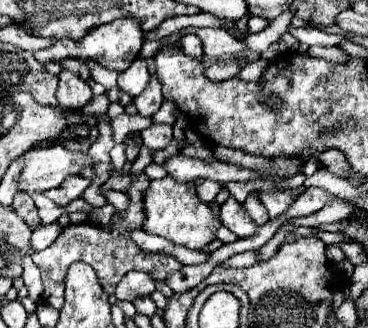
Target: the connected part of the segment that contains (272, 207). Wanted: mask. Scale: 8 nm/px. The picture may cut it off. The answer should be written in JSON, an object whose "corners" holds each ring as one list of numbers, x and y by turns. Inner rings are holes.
{"corners":[[305,188,301,190,279,190,279,192,265,192,265,190,255,190,255,194,259,196,261,204,269,210,269,218,279,218,293,202,295,194,301,194]]}

